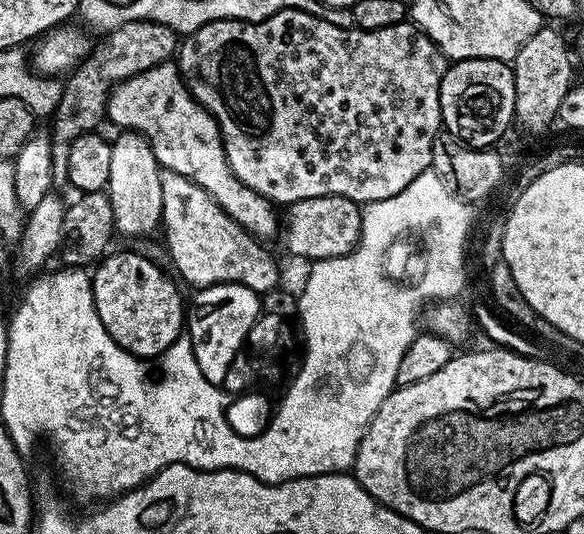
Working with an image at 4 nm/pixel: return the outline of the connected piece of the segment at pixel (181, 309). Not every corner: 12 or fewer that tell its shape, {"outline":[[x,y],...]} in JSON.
{"outline":[[142,253],[105,255],[94,306],[130,354],[160,357],[186,300]]}

